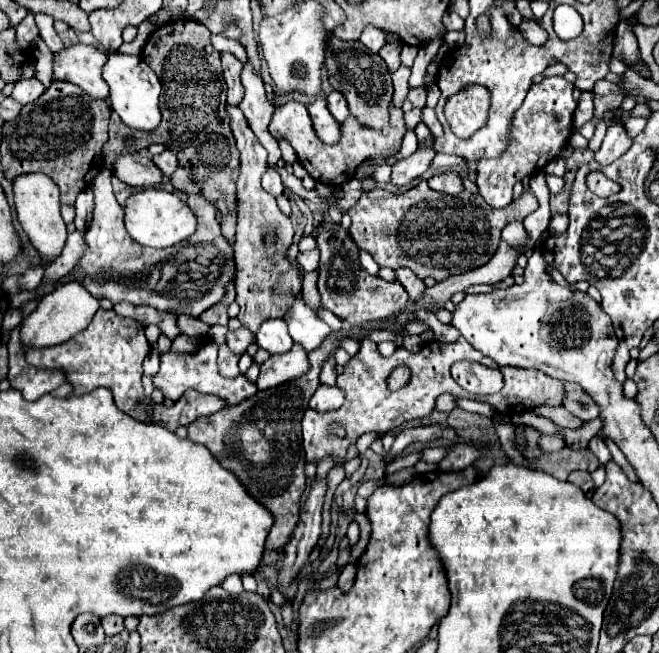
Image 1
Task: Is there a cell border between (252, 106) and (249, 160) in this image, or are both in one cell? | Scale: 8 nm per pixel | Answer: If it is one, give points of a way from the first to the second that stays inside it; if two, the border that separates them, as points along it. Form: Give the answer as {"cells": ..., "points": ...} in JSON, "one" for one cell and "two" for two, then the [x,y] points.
{"cells":"two","points":[[239,105],[240,110],[250,123],[250,128],[256,133],[260,144],[267,151],[269,167]]}

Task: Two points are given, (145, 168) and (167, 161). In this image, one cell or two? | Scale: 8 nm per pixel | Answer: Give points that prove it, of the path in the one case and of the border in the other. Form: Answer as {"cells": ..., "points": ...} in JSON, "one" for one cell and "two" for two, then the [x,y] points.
{"cells":"two","points":[[151,157],[151,159],[154,161],[154,164],[156,164],[156,166],[160,168],[162,174],[164,174],[166,178]]}

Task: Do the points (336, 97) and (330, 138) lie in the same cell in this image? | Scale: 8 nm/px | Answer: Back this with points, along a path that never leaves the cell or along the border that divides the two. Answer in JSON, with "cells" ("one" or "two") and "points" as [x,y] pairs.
{"cells":"two","points":[[325,98],[330,114],[341,125]]}

